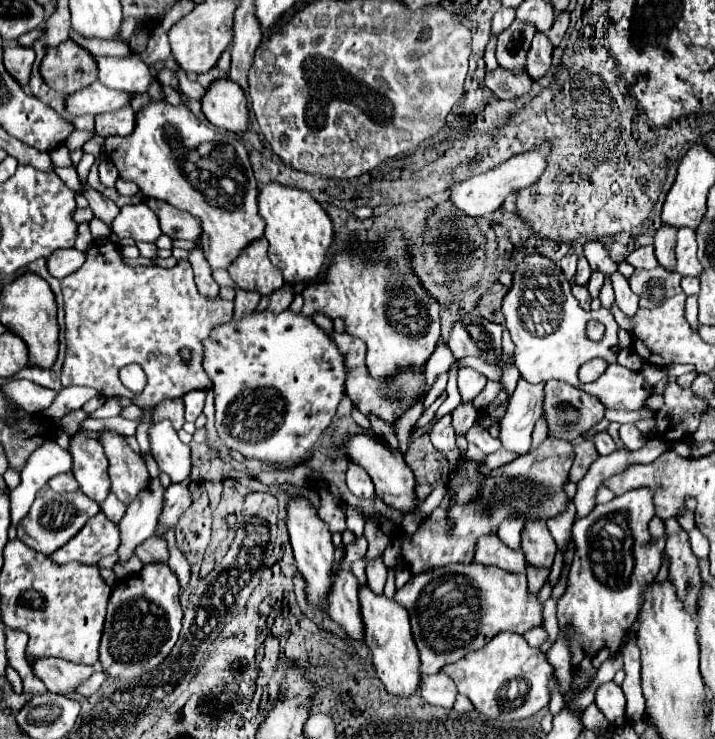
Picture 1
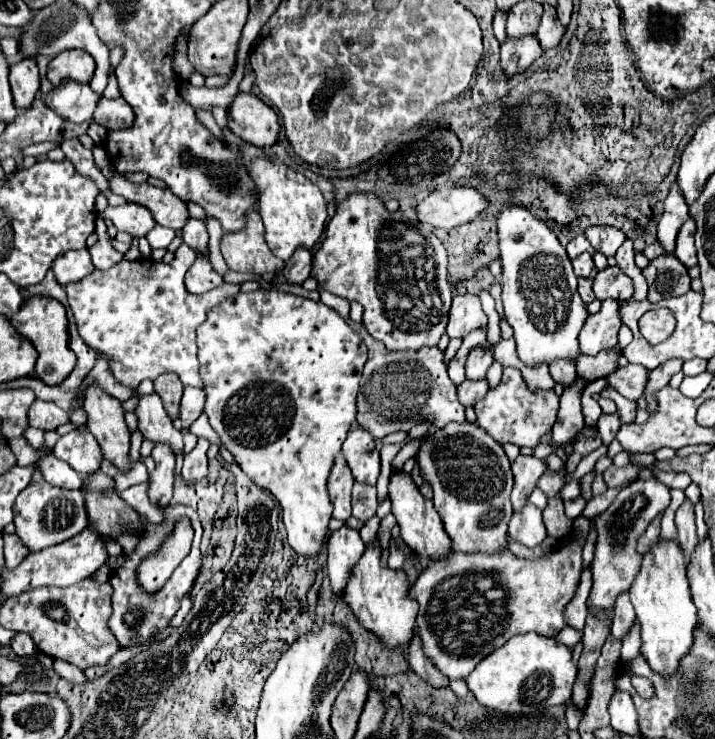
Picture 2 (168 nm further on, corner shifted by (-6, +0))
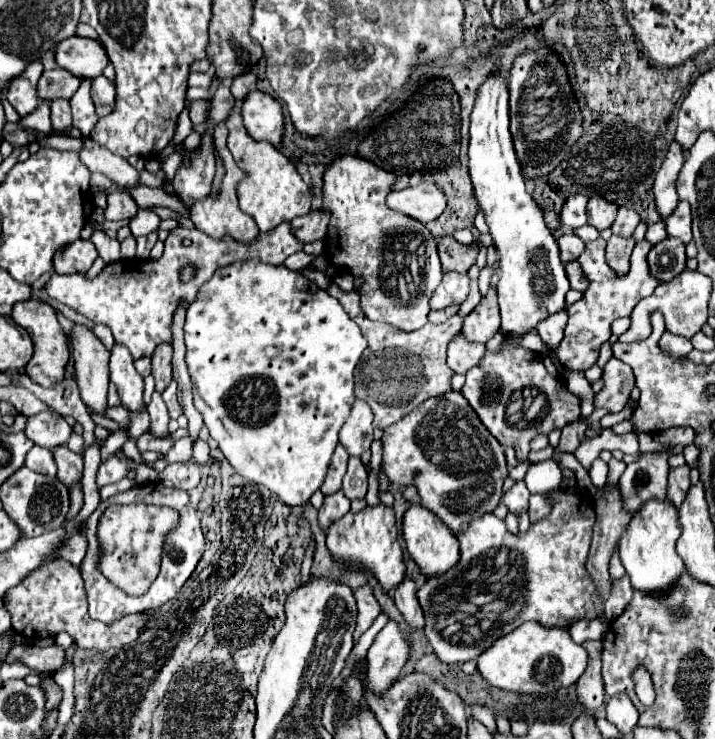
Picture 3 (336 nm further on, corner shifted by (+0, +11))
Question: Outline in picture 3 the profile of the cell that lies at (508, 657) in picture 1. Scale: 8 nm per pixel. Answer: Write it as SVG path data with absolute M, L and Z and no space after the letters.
M537 622L521 624L521 628L495 640L493 646L477 658L477 672L489 686L517 694L545 694L571 686L579 680L585 666L585 648L575 644L565 628L545 628Z

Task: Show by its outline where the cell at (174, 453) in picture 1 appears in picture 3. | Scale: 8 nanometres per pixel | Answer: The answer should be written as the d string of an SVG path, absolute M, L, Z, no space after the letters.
M121 344L113 346L109 370L111 370L111 380L117 384L117 392L123 406L129 412L143 412L147 408L147 404L143 402L145 382L143 376L135 370L133 358L125 346Z

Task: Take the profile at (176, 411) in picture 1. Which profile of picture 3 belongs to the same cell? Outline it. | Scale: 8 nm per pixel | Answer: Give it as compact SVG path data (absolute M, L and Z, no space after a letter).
M161 344L157 348L157 352L153 352L151 356L151 364L153 364L153 376L155 376L155 390L161 394L173 380L171 376L171 356L173 356L173 348L169 344Z

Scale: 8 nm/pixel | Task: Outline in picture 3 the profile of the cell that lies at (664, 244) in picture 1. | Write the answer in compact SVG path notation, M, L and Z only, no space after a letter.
M673 142L661 170L655 176L655 184L653 184L655 206L663 220L667 220L669 212L673 212L673 208L677 208L677 204L679 204L679 198L675 192L675 182L677 182L677 174L681 170L683 162L685 162L683 150L679 144Z

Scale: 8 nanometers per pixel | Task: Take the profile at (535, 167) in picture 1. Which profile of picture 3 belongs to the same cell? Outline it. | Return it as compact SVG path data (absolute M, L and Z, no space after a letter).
M421 182L399 192L389 192L387 206L423 224L439 218L447 208L447 196L433 182Z

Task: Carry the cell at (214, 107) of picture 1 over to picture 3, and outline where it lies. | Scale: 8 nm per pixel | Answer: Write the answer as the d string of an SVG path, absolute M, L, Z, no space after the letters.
M253 90L245 96L241 108L243 124L251 138L267 140L273 146L281 144L283 136L283 110L281 104L259 90Z

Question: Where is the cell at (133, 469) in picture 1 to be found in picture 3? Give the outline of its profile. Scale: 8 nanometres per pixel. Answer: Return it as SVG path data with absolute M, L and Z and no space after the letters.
M75 326L73 328L73 360L75 380L81 400L95 414L107 410L107 384L109 384L109 352L95 338L93 332Z

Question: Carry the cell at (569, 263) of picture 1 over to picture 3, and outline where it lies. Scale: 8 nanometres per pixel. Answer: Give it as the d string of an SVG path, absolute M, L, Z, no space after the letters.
M575 194L575 196L569 196L569 200L565 202L563 206L563 212L561 212L561 222L567 230L577 230L581 226L587 224L587 216L585 216L585 206L587 206L587 196L581 196L581 194Z

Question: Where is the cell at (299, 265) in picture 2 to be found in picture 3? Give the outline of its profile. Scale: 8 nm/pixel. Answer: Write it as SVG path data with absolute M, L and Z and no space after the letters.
M313 210L311 214L293 220L291 228L301 244L311 244L315 240L325 238L327 224L329 224L329 214L325 214L323 210Z

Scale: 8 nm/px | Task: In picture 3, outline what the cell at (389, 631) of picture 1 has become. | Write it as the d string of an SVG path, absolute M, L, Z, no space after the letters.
M379 504L375 508L367 506L365 510L361 510L357 514L353 514L353 512L345 514L341 520L337 520L329 528L327 548L343 570L371 572L377 578L377 582L381 584L381 590L385 594L391 594L405 580L405 562L403 562L401 546L397 542L397 526L395 526L393 508Z

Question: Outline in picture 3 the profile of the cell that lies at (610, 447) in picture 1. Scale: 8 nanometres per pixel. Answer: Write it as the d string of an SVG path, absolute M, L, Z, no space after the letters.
M611 358L603 368L603 390L595 394L595 408L605 408L609 414L621 412L635 386L635 376L627 364Z

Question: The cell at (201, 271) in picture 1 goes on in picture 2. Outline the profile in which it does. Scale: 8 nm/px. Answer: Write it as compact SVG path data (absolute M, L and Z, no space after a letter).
M189 217L183 227L183 241L187 241L195 251L207 253L207 239L209 239L209 235L207 235L205 221Z

